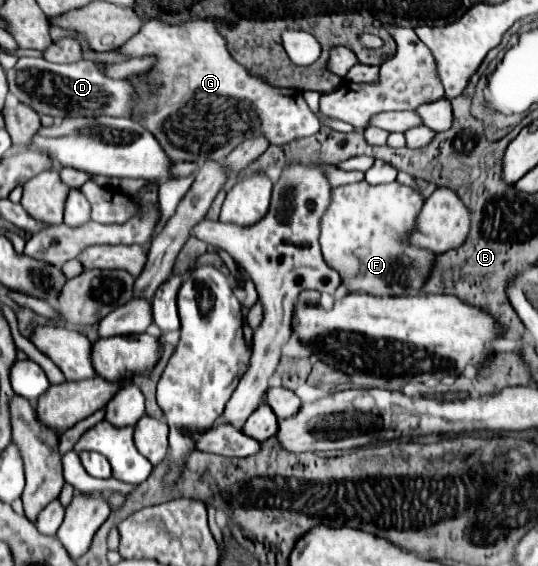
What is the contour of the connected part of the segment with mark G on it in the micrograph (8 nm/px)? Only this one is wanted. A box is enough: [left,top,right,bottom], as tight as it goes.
[122,20,320,162]

